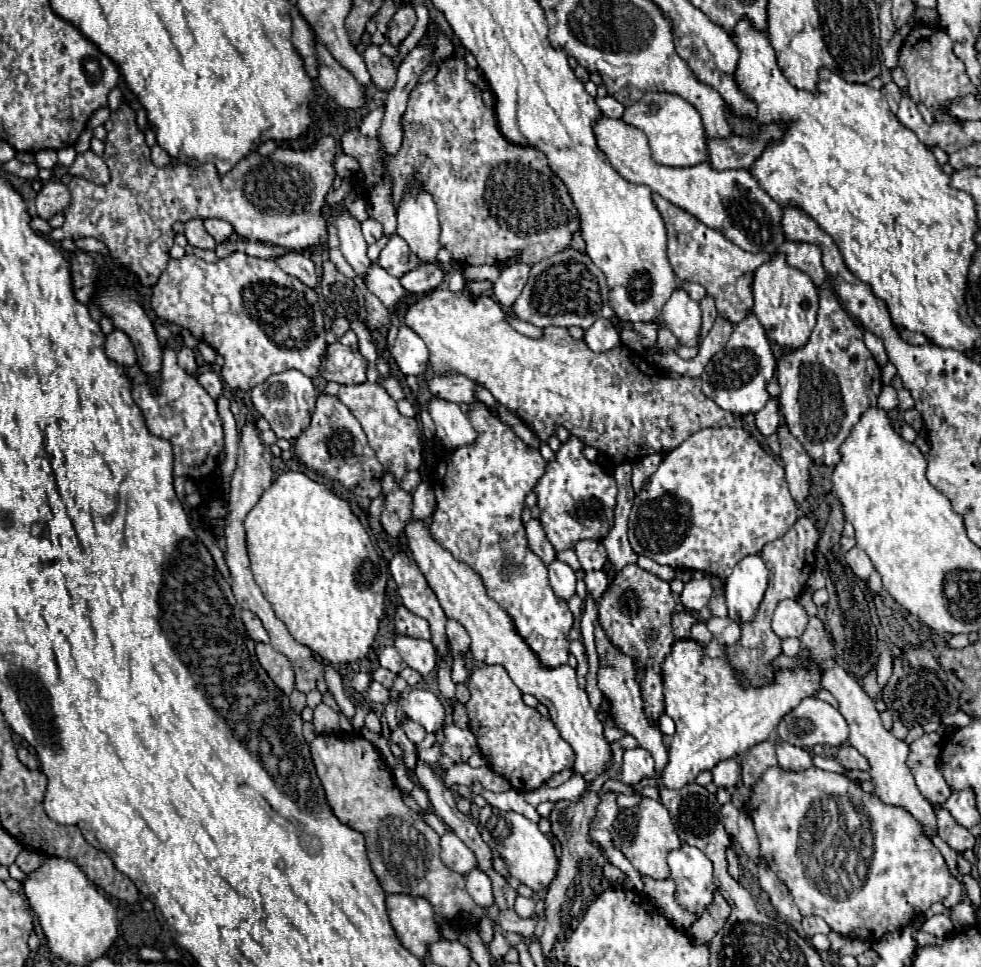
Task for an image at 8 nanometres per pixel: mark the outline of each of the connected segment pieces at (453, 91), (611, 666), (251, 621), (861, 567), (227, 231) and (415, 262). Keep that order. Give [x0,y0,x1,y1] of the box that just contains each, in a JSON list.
[[341,58,579,264],[595,622,667,770],[243,610,269,644],[845,546,873,580],[203,218,235,242],[377,236,421,278]]

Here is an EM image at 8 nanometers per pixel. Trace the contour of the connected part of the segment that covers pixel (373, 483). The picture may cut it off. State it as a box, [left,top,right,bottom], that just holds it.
[295,394,381,498]

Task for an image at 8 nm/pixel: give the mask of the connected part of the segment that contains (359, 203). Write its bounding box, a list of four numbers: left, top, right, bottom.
[343,200,369,222]

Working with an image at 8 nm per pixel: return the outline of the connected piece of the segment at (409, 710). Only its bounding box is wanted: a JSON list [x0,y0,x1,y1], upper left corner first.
[401,688,445,732]

